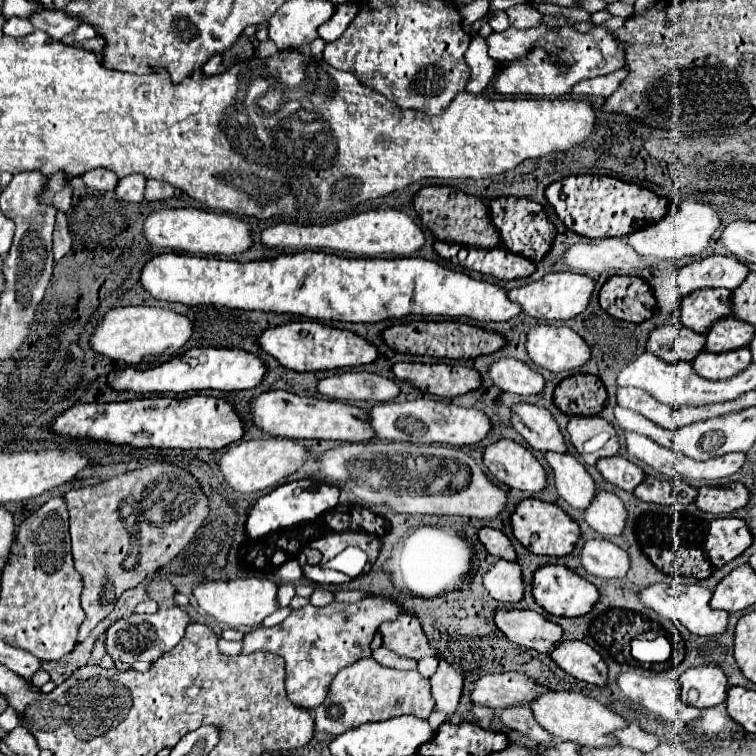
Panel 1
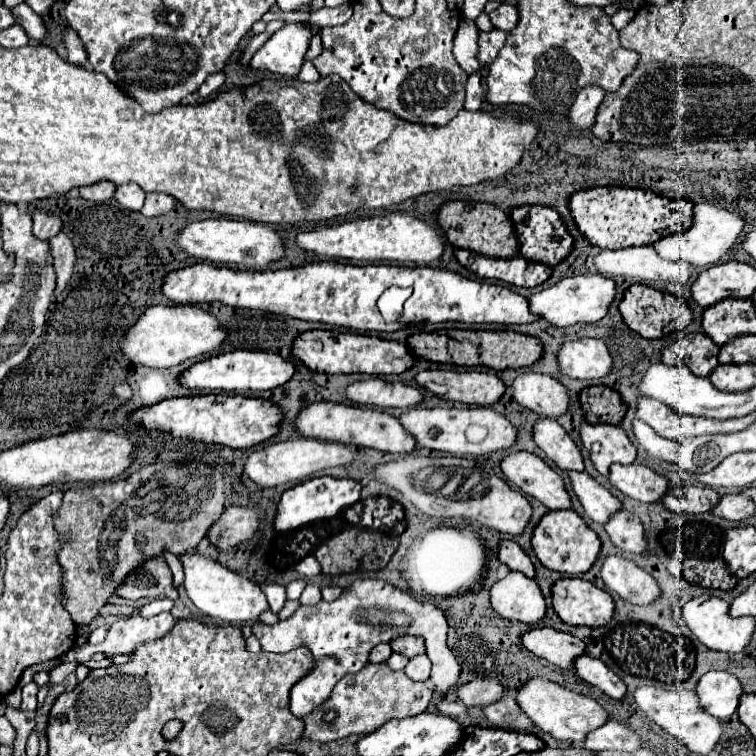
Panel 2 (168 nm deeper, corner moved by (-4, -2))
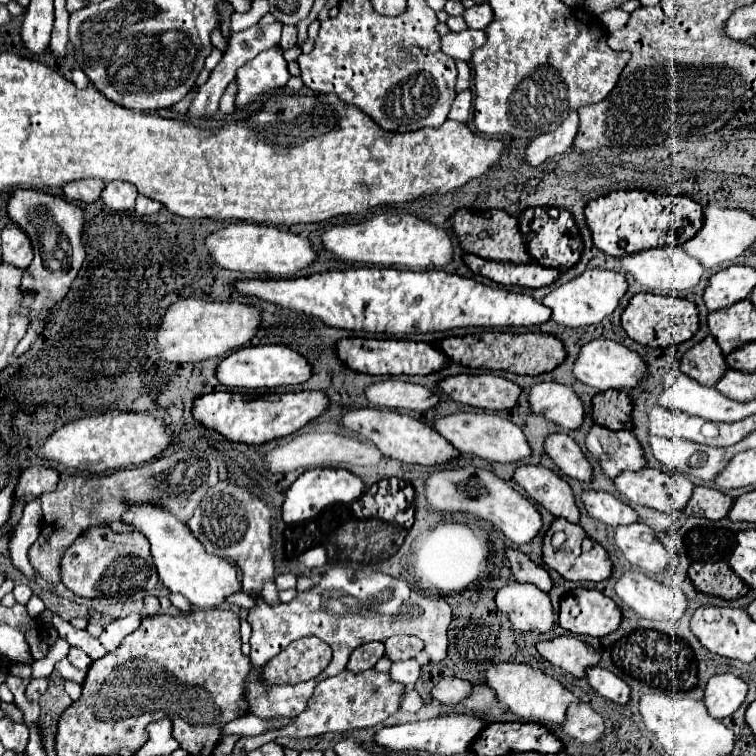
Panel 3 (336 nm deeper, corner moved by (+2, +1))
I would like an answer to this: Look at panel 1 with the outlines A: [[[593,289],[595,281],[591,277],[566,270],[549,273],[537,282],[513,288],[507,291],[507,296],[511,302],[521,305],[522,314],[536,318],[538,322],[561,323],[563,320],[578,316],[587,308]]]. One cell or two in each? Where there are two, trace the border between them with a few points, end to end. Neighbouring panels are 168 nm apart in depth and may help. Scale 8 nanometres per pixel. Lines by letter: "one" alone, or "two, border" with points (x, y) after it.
A: one

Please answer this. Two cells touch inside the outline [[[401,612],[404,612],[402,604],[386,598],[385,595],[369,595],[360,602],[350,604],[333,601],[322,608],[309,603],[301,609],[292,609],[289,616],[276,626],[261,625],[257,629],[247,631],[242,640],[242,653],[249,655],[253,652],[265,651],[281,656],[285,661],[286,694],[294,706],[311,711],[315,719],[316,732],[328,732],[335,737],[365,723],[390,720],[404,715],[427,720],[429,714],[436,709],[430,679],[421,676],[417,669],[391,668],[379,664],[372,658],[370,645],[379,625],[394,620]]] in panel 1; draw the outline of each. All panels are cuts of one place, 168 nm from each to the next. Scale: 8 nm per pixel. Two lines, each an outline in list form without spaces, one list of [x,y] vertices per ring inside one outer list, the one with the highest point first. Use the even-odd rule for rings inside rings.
[[[369,595],[360,602],[350,604],[333,601],[322,608],[317,608],[309,603],[301,609],[292,609],[289,616],[276,626],[266,627],[261,625],[257,629],[247,631],[242,640],[242,653],[249,655],[253,652],[265,651],[281,656],[282,660],[285,661],[286,678],[284,685],[289,700],[293,702],[294,706],[312,711],[312,709],[323,704],[331,681],[340,670],[354,664],[357,660],[372,657],[370,645],[379,625],[382,622],[394,620],[401,612],[404,612],[402,604],[394,602],[391,598],[386,598],[385,595]]]
[[[369,657],[357,660],[340,670],[331,681],[323,704],[312,709],[311,713],[315,719],[316,732],[328,732],[335,737],[365,723],[390,720],[404,715],[427,720],[434,709],[436,705],[430,679],[421,676],[417,669],[391,668]]]

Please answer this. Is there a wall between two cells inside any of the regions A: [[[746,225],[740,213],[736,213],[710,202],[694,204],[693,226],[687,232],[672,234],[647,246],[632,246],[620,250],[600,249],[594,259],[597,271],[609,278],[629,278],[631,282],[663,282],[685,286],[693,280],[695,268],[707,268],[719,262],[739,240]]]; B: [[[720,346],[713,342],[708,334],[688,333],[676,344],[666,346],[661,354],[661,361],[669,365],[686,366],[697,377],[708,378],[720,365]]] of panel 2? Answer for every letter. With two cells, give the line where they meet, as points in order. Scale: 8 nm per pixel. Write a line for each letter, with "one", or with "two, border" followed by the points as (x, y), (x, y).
A: two, border (652, 244), (652, 247), (662, 257), (673, 260), (685, 259), (692, 266)
B: one

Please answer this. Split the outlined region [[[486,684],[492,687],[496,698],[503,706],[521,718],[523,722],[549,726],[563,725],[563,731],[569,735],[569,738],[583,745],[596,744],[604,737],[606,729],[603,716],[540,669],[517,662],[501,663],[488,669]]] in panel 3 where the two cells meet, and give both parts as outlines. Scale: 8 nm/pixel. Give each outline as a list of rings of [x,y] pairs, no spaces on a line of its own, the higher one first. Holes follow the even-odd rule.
[[[517,662],[501,663],[490,667],[486,672],[486,684],[492,687],[496,698],[503,706],[521,718],[523,722],[549,726],[563,725],[567,720],[568,706],[582,703],[572,691],[546,675],[544,671]]]
[[[588,703],[571,704],[567,708],[567,720],[563,731],[583,745],[598,743],[604,737],[605,720]]]

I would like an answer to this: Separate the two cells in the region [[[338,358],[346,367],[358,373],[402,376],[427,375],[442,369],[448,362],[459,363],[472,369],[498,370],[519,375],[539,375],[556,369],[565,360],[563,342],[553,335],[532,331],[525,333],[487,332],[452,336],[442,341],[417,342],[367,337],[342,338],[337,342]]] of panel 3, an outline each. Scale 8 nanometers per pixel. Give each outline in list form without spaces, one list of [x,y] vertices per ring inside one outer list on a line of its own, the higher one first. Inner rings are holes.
[[[532,331],[525,333],[487,332],[464,336],[452,336],[431,343],[452,363],[459,363],[472,369],[498,370],[519,375],[539,375],[556,369],[565,360],[563,342],[553,335]]]
[[[367,337],[342,338],[337,342],[338,358],[346,367],[358,373],[371,375],[402,376],[427,375],[442,369],[450,360],[429,342],[404,341],[395,339],[370,339]]]

